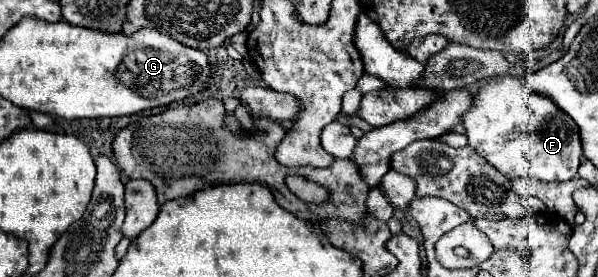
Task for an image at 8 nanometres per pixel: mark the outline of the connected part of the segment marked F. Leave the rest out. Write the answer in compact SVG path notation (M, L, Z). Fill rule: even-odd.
M496 77L474 93L470 109L462 113L468 145L508 179L534 175L542 181L568 181L576 177L582 157L578 125L554 101L530 91L526 79Z

